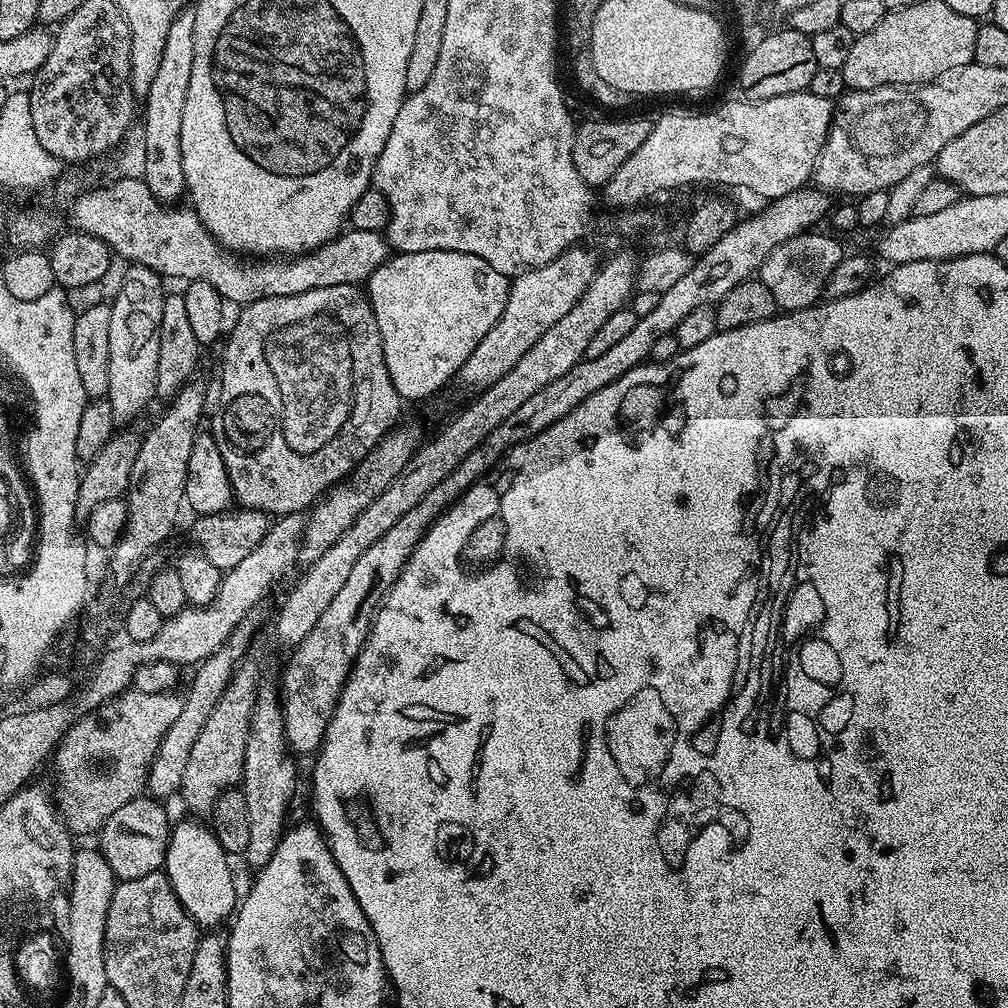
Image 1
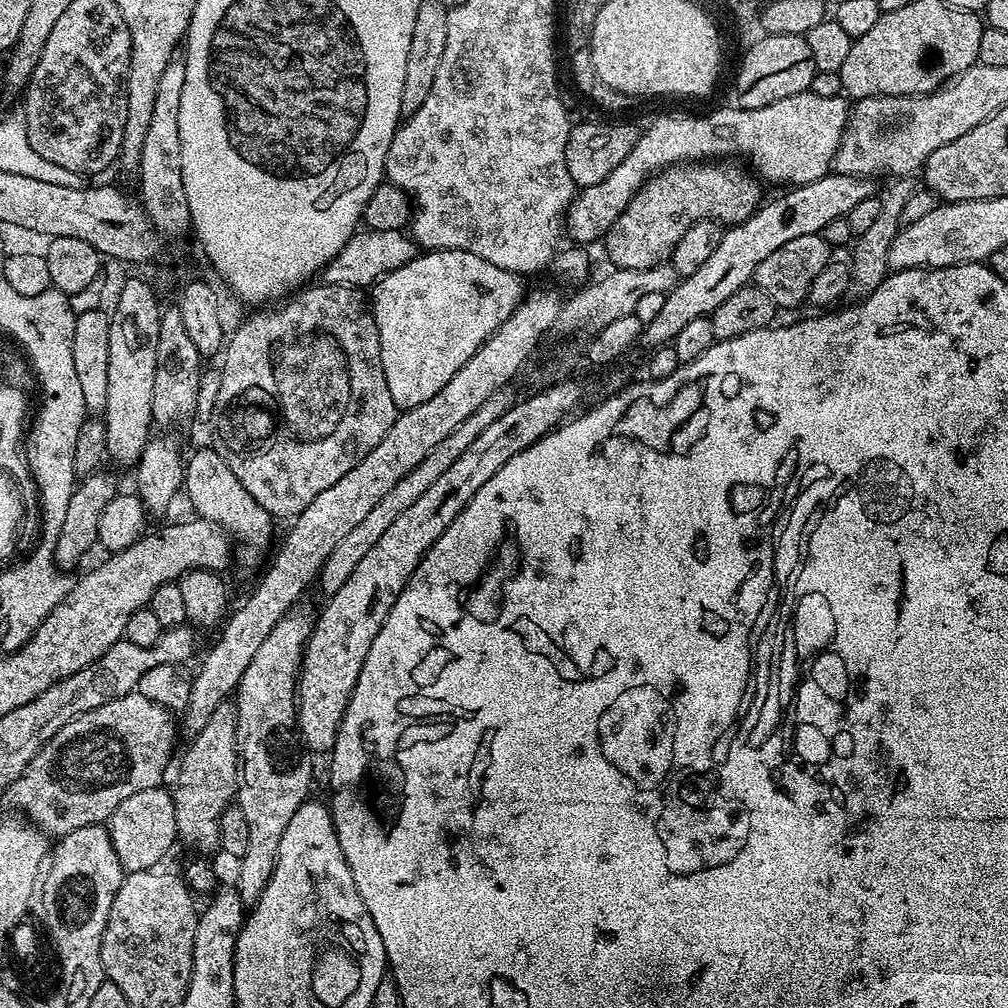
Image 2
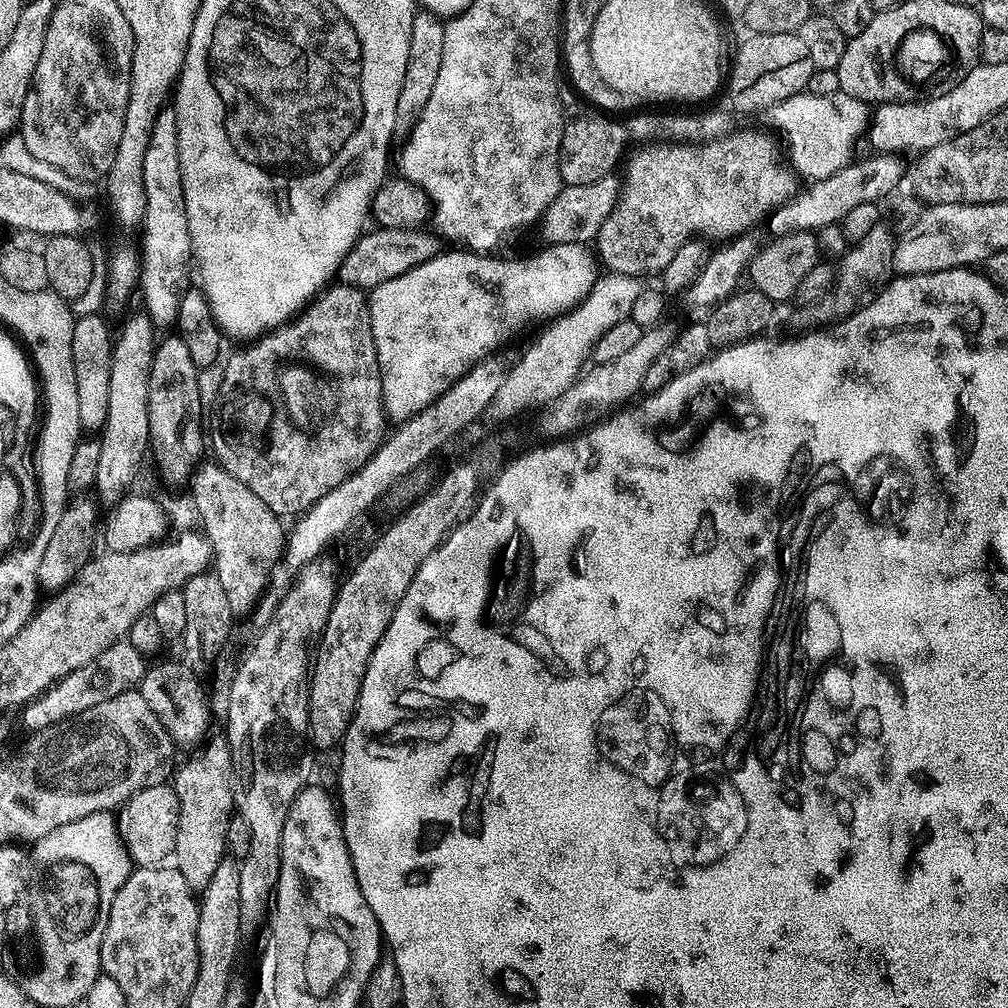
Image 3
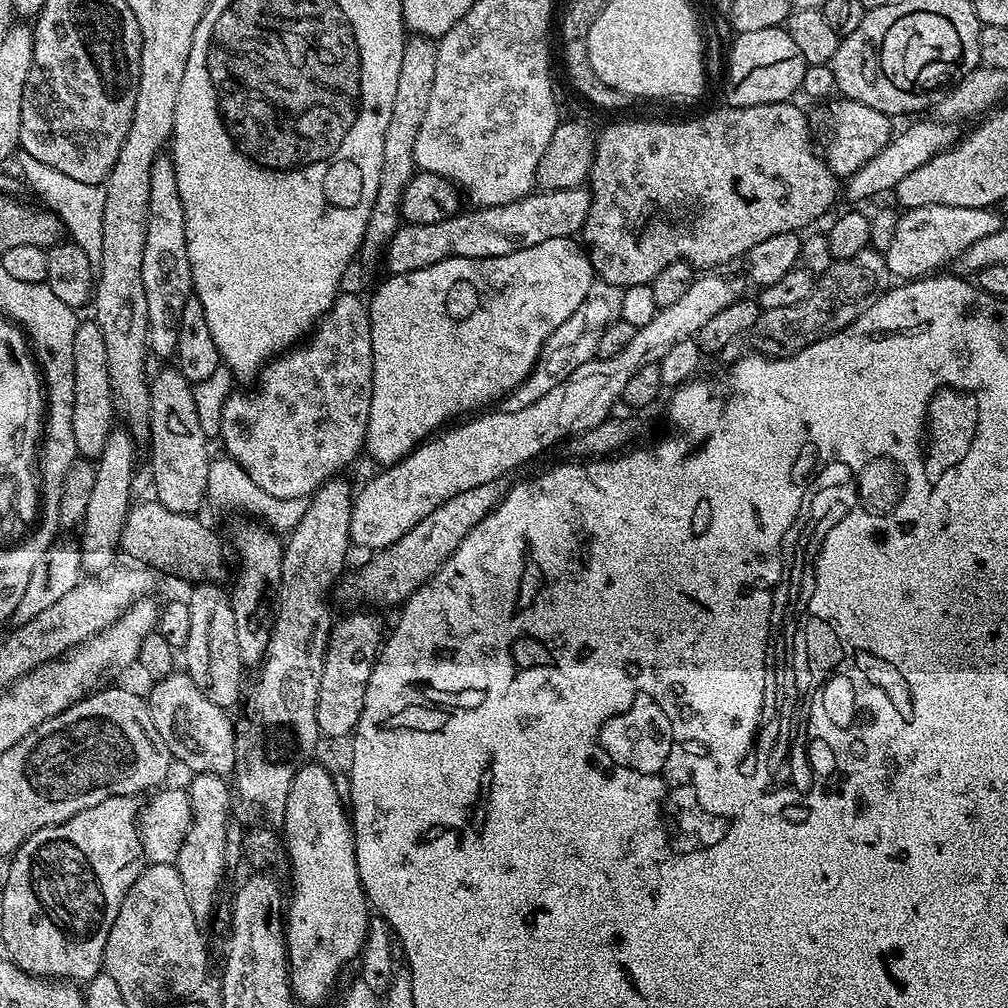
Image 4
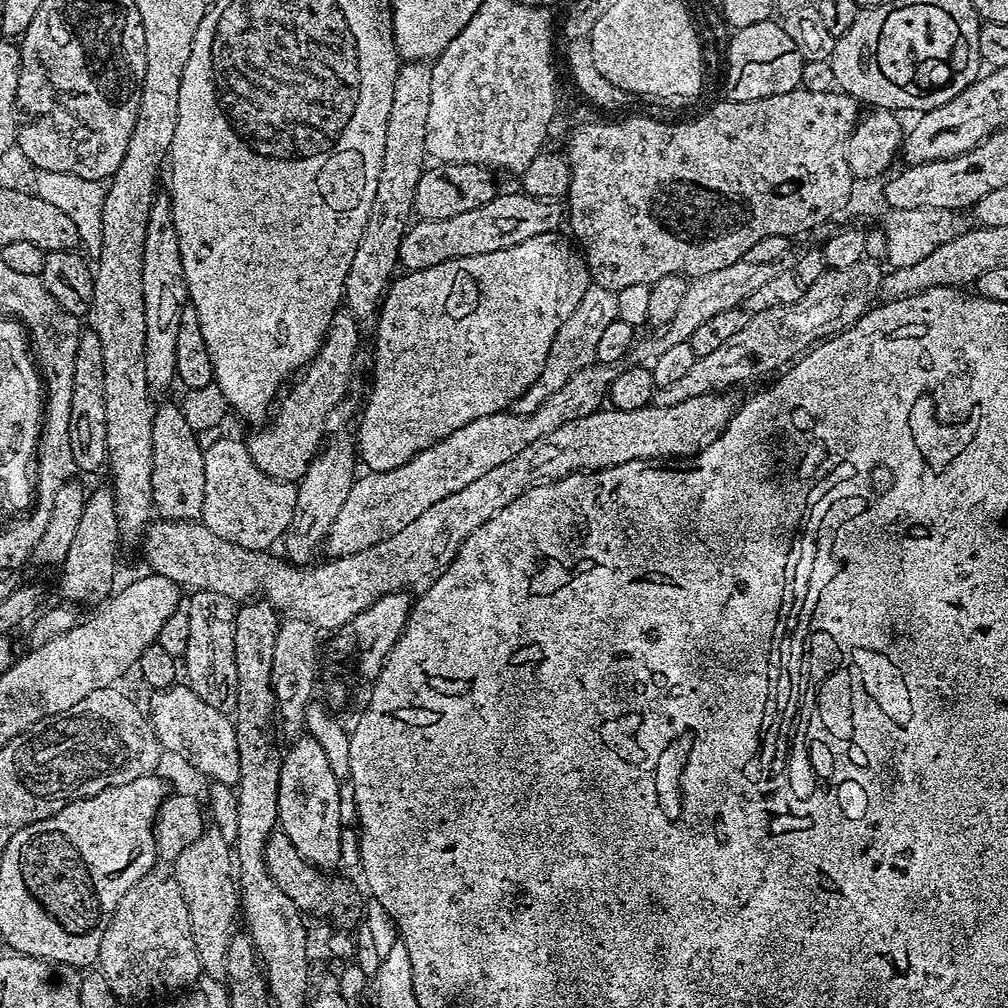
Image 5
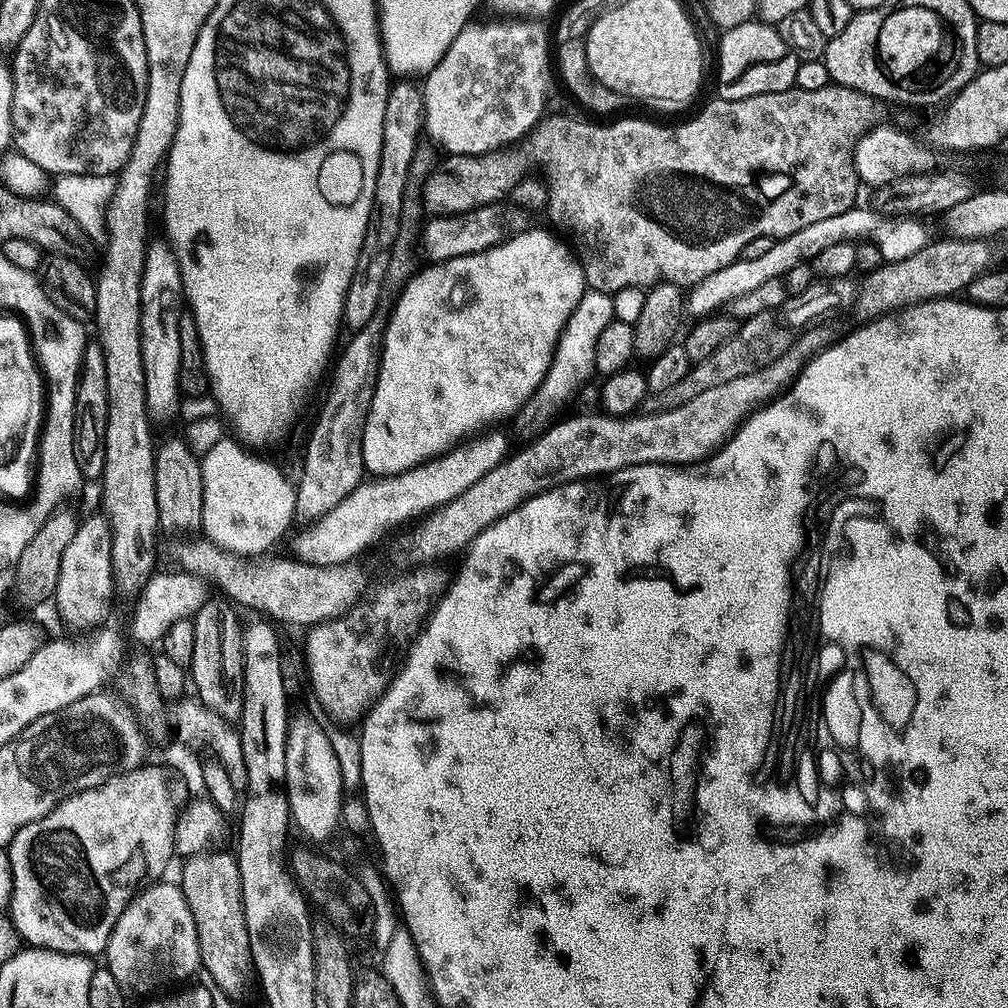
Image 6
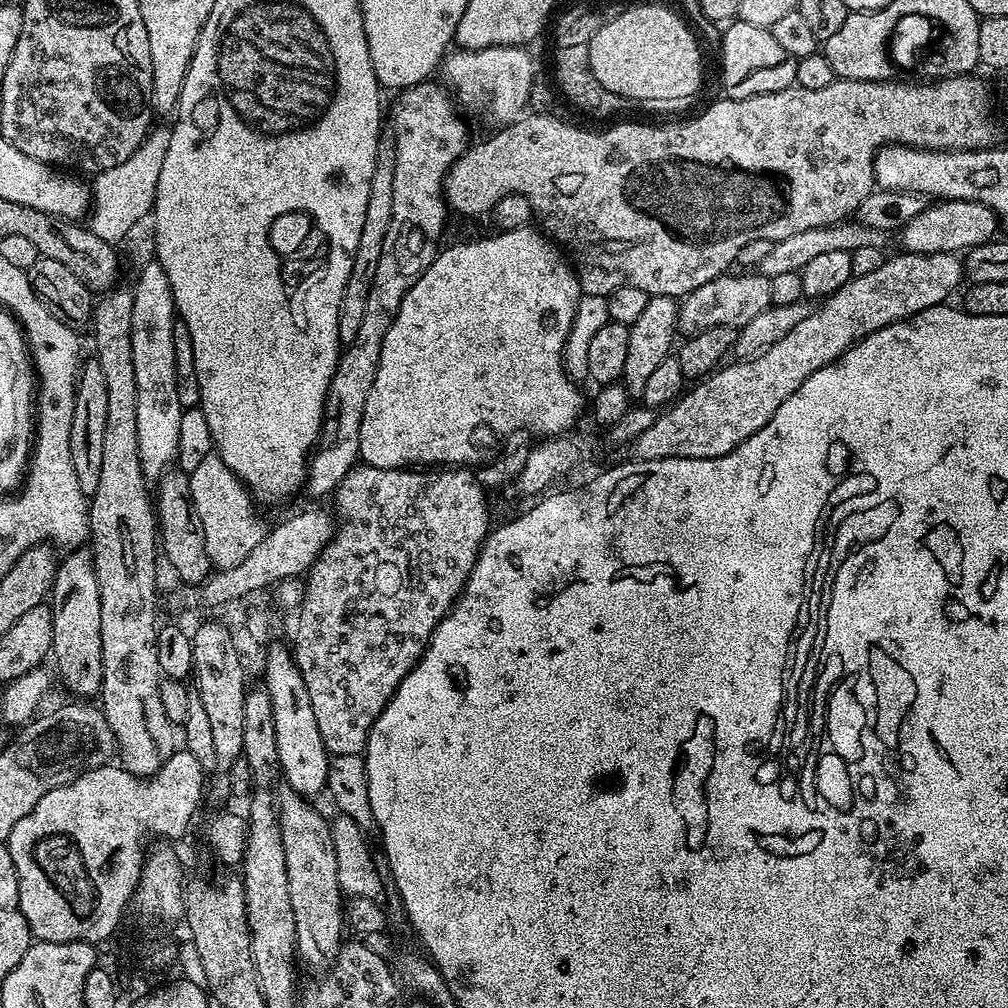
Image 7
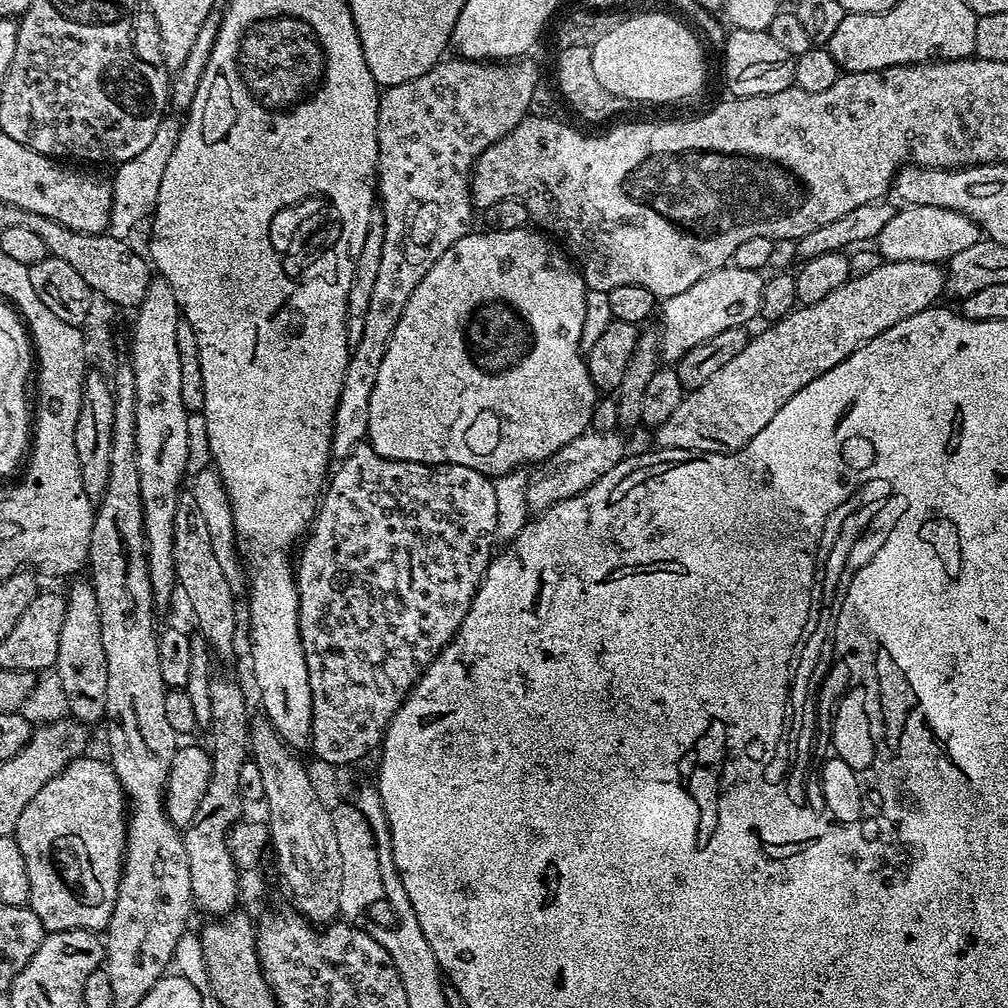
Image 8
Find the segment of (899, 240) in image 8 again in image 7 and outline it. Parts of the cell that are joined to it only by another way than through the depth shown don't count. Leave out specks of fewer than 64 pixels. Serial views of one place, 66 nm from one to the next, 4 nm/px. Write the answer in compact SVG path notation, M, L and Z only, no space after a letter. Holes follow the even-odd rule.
M946 200L929 203L909 224L899 229L898 237L904 245L905 252L918 254L938 254L939 252L963 253L979 244L987 244L997 235L998 221L996 215L982 202L969 200Z

